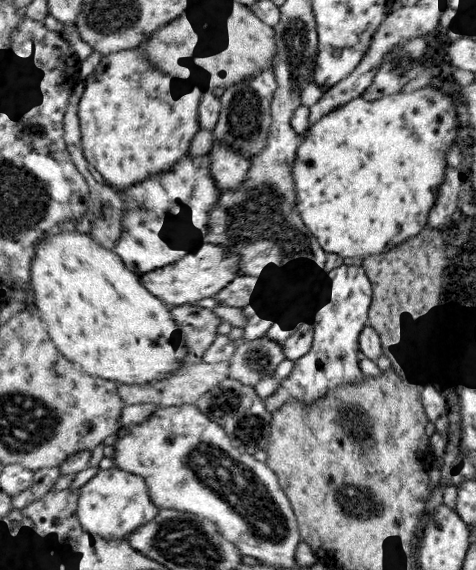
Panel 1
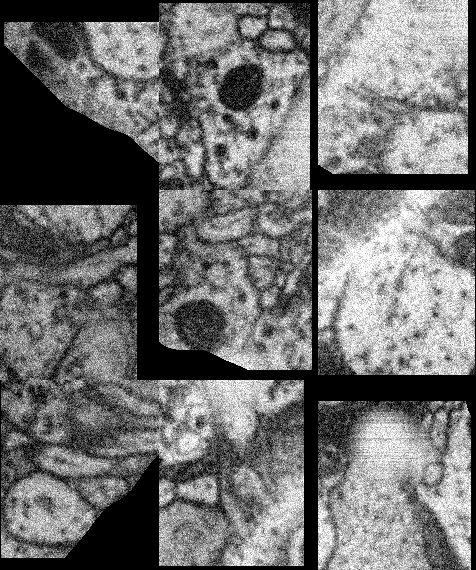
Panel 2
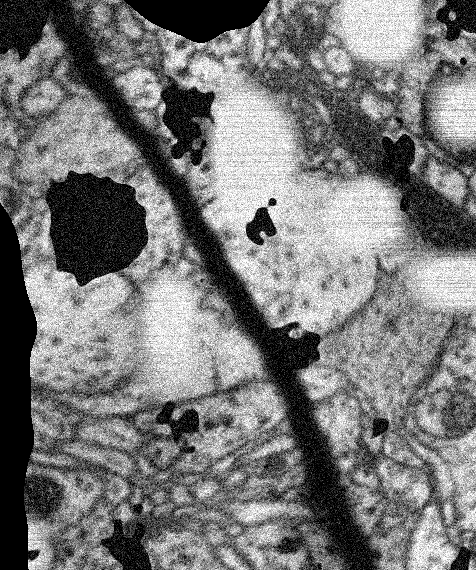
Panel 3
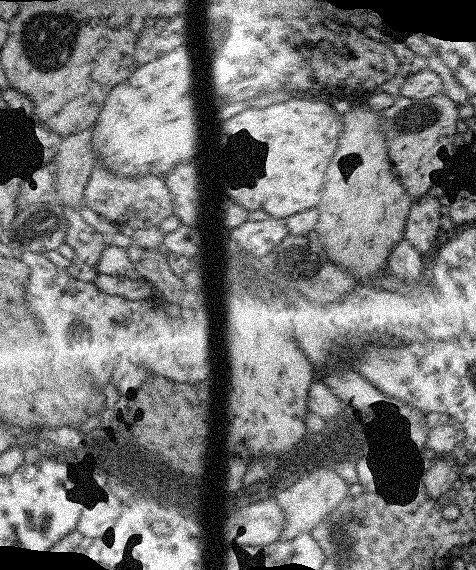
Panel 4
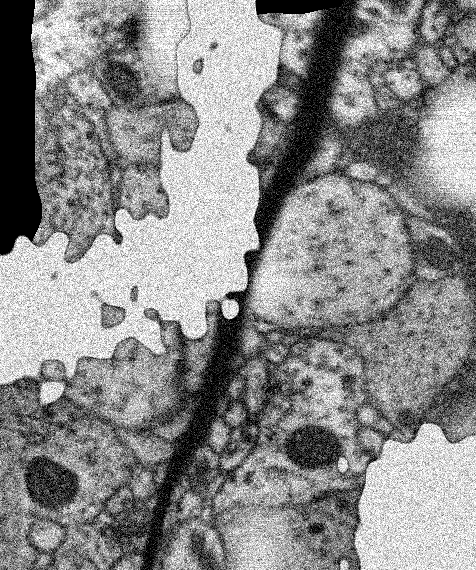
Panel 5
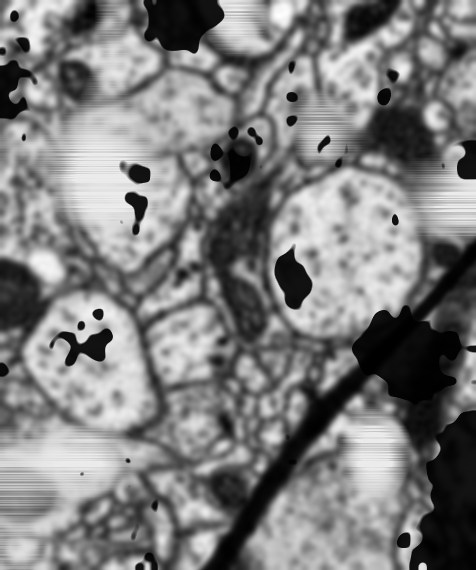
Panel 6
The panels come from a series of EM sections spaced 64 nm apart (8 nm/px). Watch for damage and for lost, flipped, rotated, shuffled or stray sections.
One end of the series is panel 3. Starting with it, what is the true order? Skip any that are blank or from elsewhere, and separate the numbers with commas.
3, 2, 5, 6, 4, 1

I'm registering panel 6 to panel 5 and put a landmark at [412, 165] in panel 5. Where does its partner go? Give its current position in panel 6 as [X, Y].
[412, 152]

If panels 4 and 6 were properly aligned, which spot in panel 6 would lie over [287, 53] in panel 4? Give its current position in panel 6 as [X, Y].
[26, 212]

